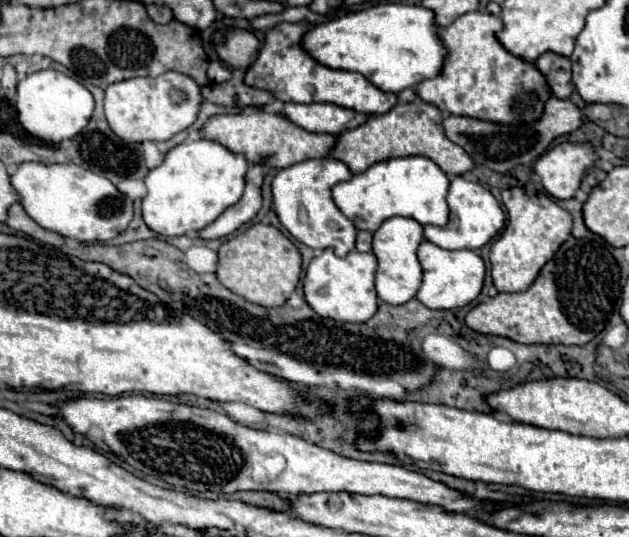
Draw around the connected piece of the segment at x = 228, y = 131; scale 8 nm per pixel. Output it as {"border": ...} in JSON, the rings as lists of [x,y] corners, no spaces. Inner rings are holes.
{"border":[[[252,106],[236,114],[221,114],[209,118],[203,128],[203,138],[217,140],[231,152],[243,152],[249,162],[265,162],[265,166],[269,168],[287,168],[309,158],[325,158],[327,150],[335,146],[333,134],[307,132],[281,114],[270,114]]]}

